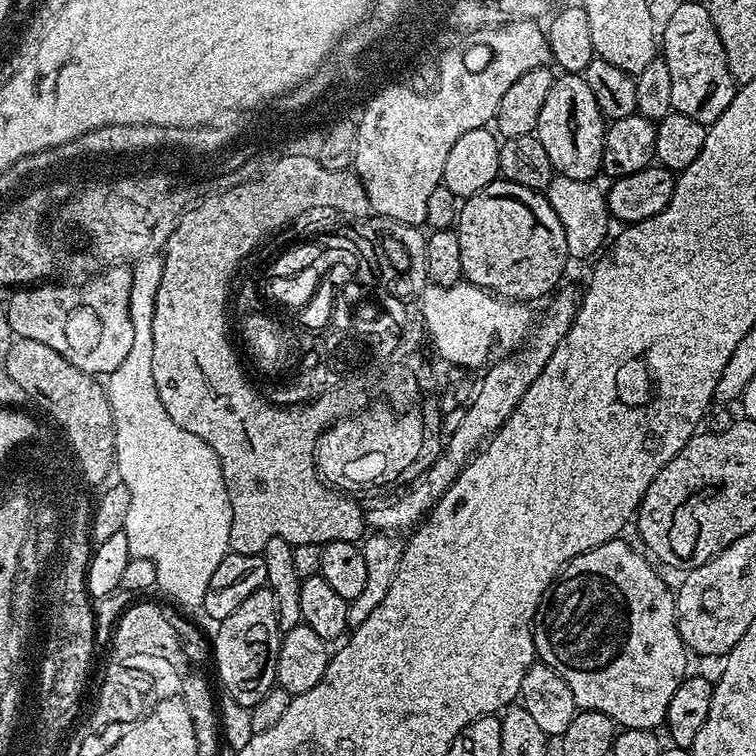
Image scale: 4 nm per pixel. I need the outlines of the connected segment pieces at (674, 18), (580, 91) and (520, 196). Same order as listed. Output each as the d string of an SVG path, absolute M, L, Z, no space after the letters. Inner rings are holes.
M707 3L680 4L662 24L662 56L670 68L670 98L675 111L694 118L706 126L722 118L722 110L730 106L738 87L732 79L728 63L708 13Z
M560 74L550 86L542 104L534 135L542 142L552 163L553 173L566 178L592 180L601 171L606 121L594 102L594 93L586 86L583 75Z
M497 178L490 186L467 197L459 205L454 231L458 234L458 247L462 250L463 279L506 300L533 302L539 296L547 297L557 291L561 283L559 280L564 276L564 267L570 264L566 235L547 195L503 178Z

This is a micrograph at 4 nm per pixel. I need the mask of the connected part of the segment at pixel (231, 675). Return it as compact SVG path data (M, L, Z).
M266 586L254 590L250 598L245 598L239 604L238 610L230 614L225 620L215 625L216 641L213 639L210 644L211 655L216 655L216 672L224 683L223 691L234 697L242 706L252 709L254 705L263 698L276 684L276 667L278 666L278 650L282 633L280 623L276 617L276 599L274 594Z

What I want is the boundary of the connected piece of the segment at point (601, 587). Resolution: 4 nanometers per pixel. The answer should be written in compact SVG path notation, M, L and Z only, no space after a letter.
M617 538L610 542L602 542L602 546L594 546L574 557L556 575L556 579L553 580L550 587L544 591L542 602L534 614L532 637L534 638L539 663L555 669L555 672L565 680L574 696L577 709L606 714L620 728L650 728L656 730L664 724L666 710L670 710L670 698L674 698L674 690L678 690L678 686L684 681L685 676L689 675L688 659L690 659L690 653L685 648L682 638L676 633L676 598L673 589L671 587L668 589L667 582L652 569L653 561L643 551L640 552L635 552L624 541L624 538Z

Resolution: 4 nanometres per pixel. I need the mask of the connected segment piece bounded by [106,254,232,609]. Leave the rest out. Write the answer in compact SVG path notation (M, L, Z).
M160 254L144 256L131 265L130 326L134 326L134 343L118 370L106 376L116 431L114 468L119 483L130 490L130 511L123 530L130 554L154 562L156 588L164 591L169 601L177 600L172 602L181 609L199 609L218 562L230 551L232 511L214 450L166 414L154 386L154 302L158 286L162 286L163 269L164 257Z

